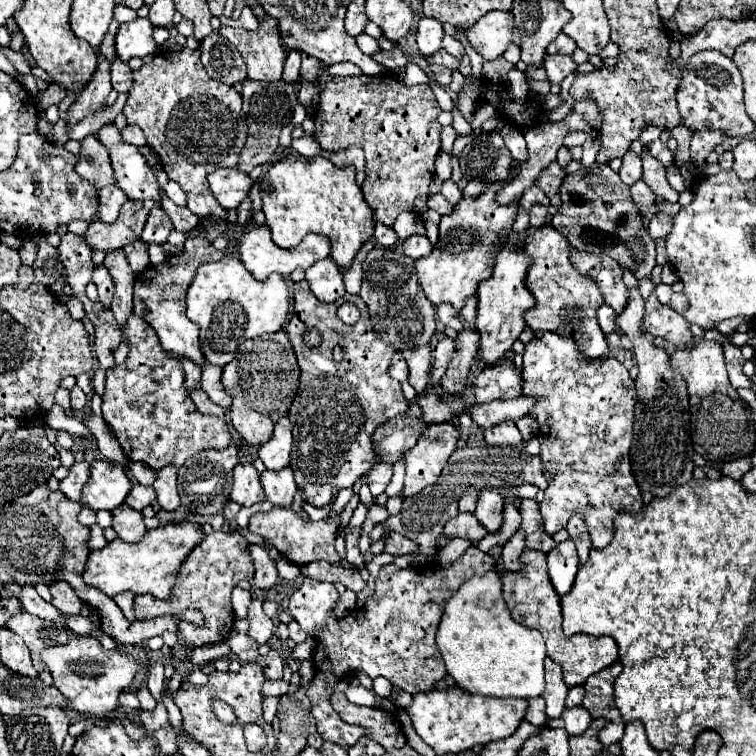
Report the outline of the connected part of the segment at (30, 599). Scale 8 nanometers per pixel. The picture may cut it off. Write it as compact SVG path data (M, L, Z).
M23 585L23 591L21 591L19 599L21 599L25 611L29 611L29 613L33 613L33 615L37 615L37 617L49 619L49 621L53 621L53 623L57 623L57 625L61 625L61 627L67 627L61 611L59 611L57 607L53 607L51 603L43 601L43 599L37 595L37 591L35 591L33 585Z

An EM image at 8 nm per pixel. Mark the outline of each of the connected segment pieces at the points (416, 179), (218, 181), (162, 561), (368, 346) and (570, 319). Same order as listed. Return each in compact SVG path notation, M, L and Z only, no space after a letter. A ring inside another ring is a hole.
M393 73L383 75L355 75L355 77L331 77L327 79L325 89L319 95L319 103L313 113L315 121L315 139L323 149L339 151L351 145L357 145L365 151L367 167L365 167L365 183L361 185L363 197L367 205L373 209L373 219L385 225L393 225L395 217L401 211L413 209L413 201L421 193L429 193L427 187L435 175L435 157L439 153L441 141L441 125L437 123L437 115L441 107L429 85L411 85L407 87Z
M221 167L209 173L207 181L223 209L237 209L253 185L251 177L237 167Z
M183 521L183 523L167 523L159 529L149 529L143 541L133 545L115 539L99 551L91 551L83 579L89 585L99 587L109 597L115 597L117 593L129 589L135 595L153 593L159 599L171 599L175 577L179 575L179 563L187 559L187 555L203 541L203 537L205 533L199 523Z
M307 281L295 283L293 293L293 315L285 331L289 333L301 367L301 385L289 409L295 437L295 445L291 451L291 469L295 473L297 487L305 493L305 499L315 507L323 507L339 489L353 487L353 483L375 465L375 451L379 455L379 461L395 463L407 449L415 445L429 423L421 419L423 411L417 403L409 405L405 401L399 381L391 379L391 375L387 373L395 347L387 345L387 341L383 341L373 331L369 307L359 295L345 293L341 297L341 303L351 301L361 311L361 319L357 325L345 325L335 313L341 303L321 303L311 293ZM311 327L317 329L321 335L321 343L317 347L309 347L303 341L305 331ZM335 345L343 345L343 351L359 349L359 361L353 361L349 359L349 355L345 355L345 359L337 363L333 359ZM371 437L375 447L371 445Z
M543 225L539 229L531 229L525 237L523 251L533 259L533 265L527 271L527 287L535 295L537 303L525 313L527 327L533 329L535 335L545 331L555 331L565 337L573 337L579 345L581 355L589 359L601 359L609 355L607 339L597 323L597 309L603 305L601 291L595 281L575 271L569 261L569 243L565 237L551 225Z

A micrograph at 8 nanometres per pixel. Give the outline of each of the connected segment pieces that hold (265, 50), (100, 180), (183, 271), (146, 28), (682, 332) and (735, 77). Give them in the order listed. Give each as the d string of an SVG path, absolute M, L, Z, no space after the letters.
M263 15L257 31L233 29L221 25L219 35L229 39L241 53L249 69L249 79L255 81L279 81L287 51L279 39L277 21L271 15Z
M87 135L83 139L77 157L79 157L79 161L75 163L75 171L81 177L85 177L91 185L101 189L105 185L115 183L107 149L99 143L99 139L95 135Z
M187 237L185 249L181 255L167 257L157 267L149 267L135 279L135 315L145 317L145 321L155 327L161 347L177 359L189 359L197 365L205 365L201 343L199 343L199 325L191 323L185 315L185 293L191 285L201 263L219 261L223 257L205 237Z
M137 17L131 23L119 25L117 31L117 55L123 61L129 61L131 57L147 57L155 55L159 45L153 39L153 25L145 17Z
M655 293L645 301L643 325L649 335L653 335L653 337L661 335L677 347L691 345L691 341L693 341L693 335L689 331L687 321L683 319L683 315L673 311L669 305L663 305Z
M701 51L693 55L683 71L677 87L677 105L683 123L693 131L721 129L725 133L745 137L755 131L755 123L743 107L743 81L735 63L719 51Z

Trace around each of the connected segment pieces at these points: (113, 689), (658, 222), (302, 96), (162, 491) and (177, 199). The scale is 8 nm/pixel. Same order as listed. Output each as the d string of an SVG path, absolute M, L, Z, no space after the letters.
M73 637L67 645L47 647L41 651L41 659L49 667L55 687L71 701L71 707L85 715L97 717L105 717L117 709L119 695L129 691L139 671L139 661L133 659L133 655L121 649L107 651L101 647L97 637Z
M665 203L665 205L661 205L661 213L655 215L649 221L649 237L653 241L667 237L667 233L671 231L671 219L673 219L675 213L679 213L679 209L681 209L679 203L673 203L673 205L671 203Z
M318 78L313 83L307 83L303 80L300 82L299 102L307 107L317 95Z
M167 465L167 467L159 469L153 489L157 493L157 501L159 501L161 509L177 511L181 507L179 493L177 493L177 469L175 467Z
M169 181L167 185L164 187L164 191L166 195L179 206L186 206L186 195L184 191L181 189L179 184L174 181Z

